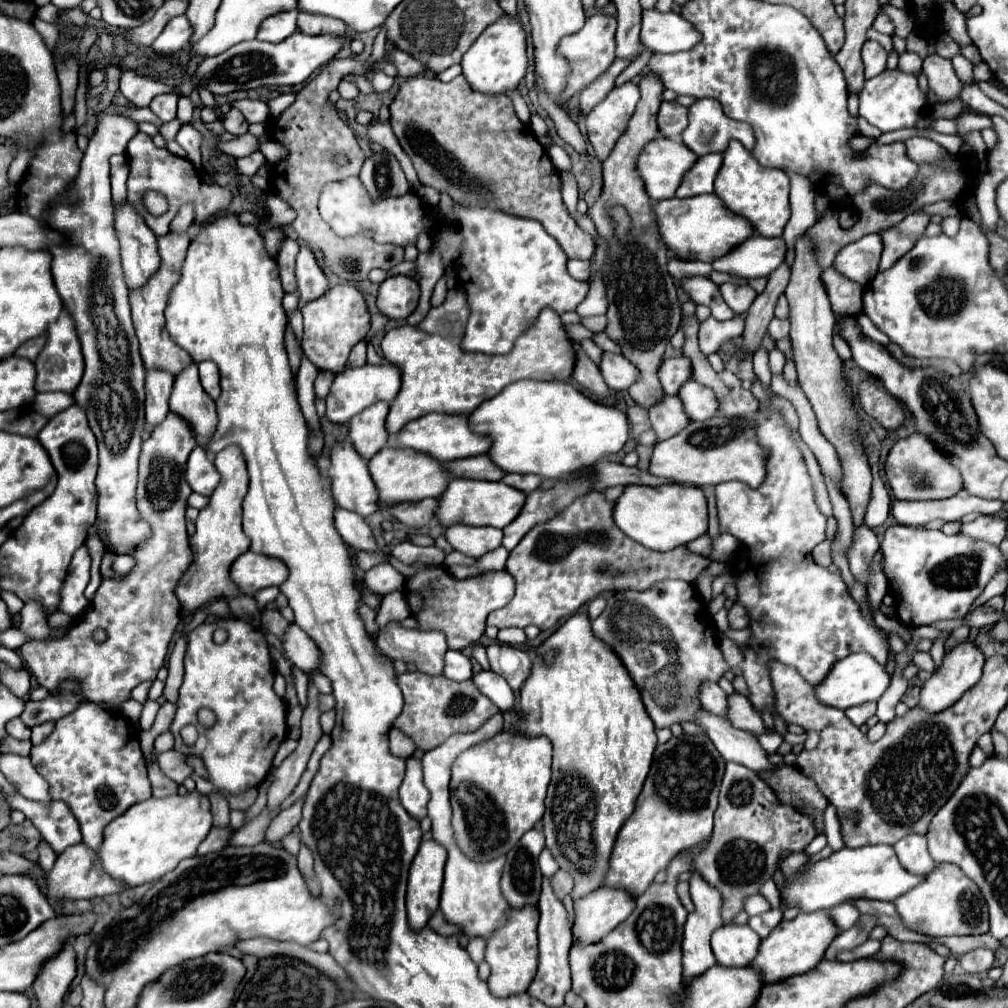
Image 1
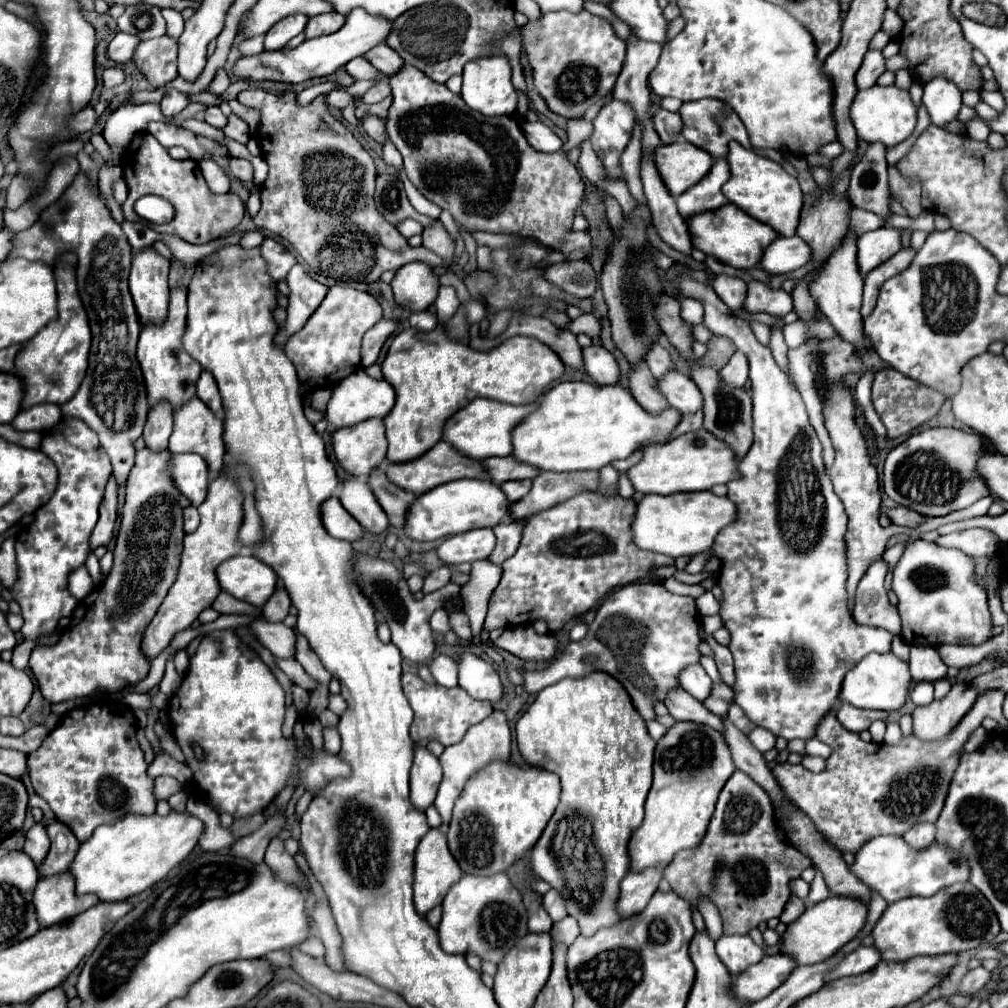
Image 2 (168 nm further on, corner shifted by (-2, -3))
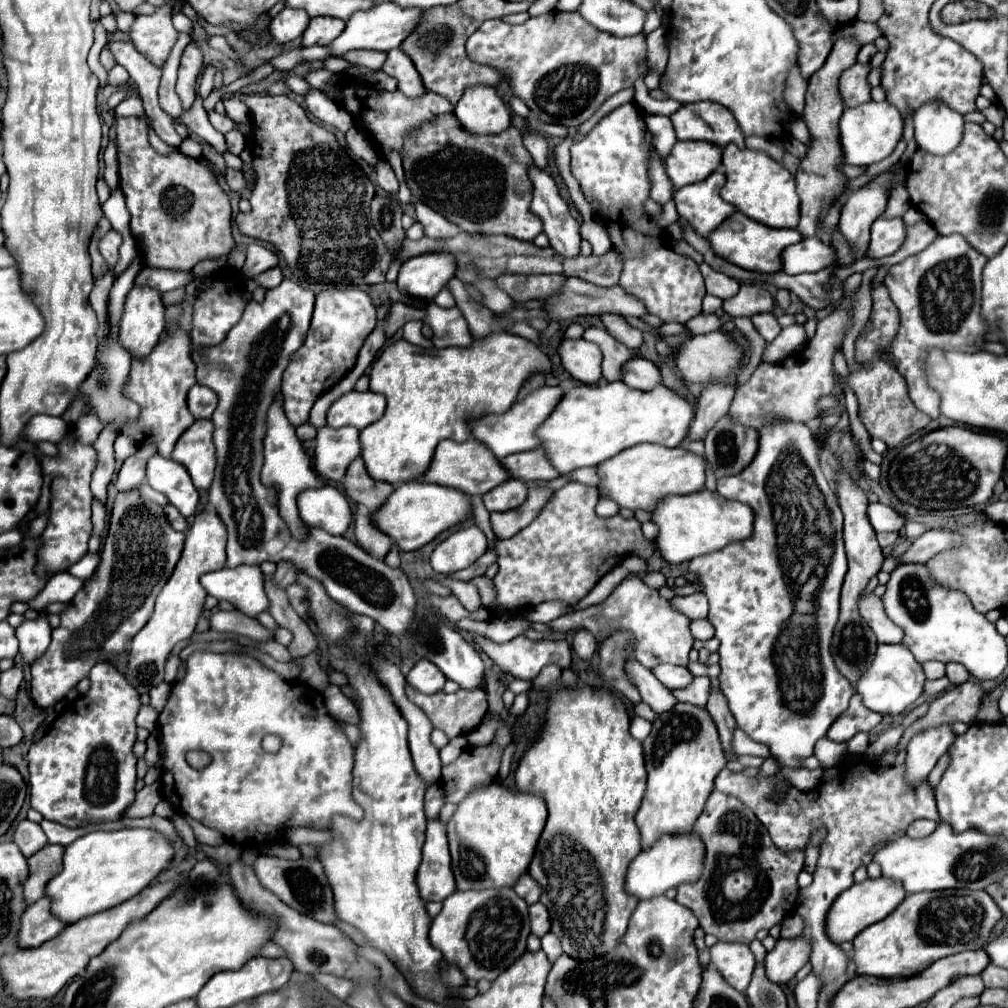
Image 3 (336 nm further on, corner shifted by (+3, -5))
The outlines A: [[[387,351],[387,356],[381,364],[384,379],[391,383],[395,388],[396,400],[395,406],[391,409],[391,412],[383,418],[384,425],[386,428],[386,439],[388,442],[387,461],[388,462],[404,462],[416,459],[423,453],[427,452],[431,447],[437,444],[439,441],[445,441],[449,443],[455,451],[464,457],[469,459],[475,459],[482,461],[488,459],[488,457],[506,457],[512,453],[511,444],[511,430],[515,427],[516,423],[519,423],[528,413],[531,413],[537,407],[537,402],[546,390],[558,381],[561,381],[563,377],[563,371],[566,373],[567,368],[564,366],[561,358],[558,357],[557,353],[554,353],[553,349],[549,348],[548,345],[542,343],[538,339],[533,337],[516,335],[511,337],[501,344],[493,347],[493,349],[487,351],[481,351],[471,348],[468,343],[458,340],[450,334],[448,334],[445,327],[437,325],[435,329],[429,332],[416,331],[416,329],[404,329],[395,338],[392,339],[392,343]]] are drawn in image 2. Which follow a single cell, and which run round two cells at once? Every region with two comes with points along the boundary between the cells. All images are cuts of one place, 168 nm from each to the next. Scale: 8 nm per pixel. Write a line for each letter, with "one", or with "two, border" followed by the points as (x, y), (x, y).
A: two, border (536, 402), (511, 404), (486, 397), (473, 398), (442, 424), (440, 440)

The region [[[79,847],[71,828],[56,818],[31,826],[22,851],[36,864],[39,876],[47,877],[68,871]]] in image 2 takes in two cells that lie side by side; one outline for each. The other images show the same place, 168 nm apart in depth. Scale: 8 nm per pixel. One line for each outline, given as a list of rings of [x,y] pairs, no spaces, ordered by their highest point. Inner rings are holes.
[[[57,818],[48,823],[42,820],[42,824],[50,840],[50,849],[47,857],[39,864],[39,876],[47,877],[68,871],[79,850],[80,841],[71,828]]]
[[[42,822],[34,824],[27,831],[24,849],[22,851],[31,857],[37,867],[47,857],[50,849],[50,840]]]

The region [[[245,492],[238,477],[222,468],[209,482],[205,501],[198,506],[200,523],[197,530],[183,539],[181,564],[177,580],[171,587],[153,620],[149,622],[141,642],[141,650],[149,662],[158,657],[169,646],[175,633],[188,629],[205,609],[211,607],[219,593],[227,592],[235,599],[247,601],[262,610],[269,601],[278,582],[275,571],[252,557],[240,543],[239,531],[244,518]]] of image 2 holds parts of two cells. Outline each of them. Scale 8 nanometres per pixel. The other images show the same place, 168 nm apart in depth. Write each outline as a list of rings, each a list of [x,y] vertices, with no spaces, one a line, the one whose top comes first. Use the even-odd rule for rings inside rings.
[[[222,468],[209,482],[205,501],[198,506],[200,523],[197,530],[186,534],[183,539],[181,564],[177,580],[171,587],[153,620],[149,622],[141,642],[141,650],[149,662],[158,657],[169,646],[175,633],[188,629],[205,609],[222,593],[216,569],[227,559],[246,553],[247,548],[240,543],[239,531],[244,518],[245,492],[238,477],[230,470]]]
[[[248,552],[223,561],[216,569],[222,592],[262,610],[278,582],[275,571]]]

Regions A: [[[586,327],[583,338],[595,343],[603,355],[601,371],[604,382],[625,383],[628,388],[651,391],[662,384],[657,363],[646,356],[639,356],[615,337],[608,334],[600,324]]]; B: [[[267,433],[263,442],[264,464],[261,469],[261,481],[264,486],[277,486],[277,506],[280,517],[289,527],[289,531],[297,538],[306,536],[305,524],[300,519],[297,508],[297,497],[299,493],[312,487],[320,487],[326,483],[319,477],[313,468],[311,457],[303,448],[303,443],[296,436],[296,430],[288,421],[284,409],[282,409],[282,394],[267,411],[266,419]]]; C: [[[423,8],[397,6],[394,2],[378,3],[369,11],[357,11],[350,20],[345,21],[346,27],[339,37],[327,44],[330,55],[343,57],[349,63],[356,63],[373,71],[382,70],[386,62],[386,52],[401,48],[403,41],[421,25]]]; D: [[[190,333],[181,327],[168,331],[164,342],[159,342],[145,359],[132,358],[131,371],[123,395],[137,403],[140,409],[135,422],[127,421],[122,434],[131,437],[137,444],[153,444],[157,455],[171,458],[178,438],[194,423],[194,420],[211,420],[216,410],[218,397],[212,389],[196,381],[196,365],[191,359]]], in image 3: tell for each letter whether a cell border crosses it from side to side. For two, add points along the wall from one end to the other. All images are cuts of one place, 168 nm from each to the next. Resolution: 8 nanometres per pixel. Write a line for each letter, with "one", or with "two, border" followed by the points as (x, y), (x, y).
A: two, border (635, 355), (622, 366), (619, 375), (620, 381)
B: one
C: two, border (385, 52), (375, 49), (353, 49), (348, 50), (341, 56)
D: two, border (196, 384), (186, 393), (186, 405), (194, 419)

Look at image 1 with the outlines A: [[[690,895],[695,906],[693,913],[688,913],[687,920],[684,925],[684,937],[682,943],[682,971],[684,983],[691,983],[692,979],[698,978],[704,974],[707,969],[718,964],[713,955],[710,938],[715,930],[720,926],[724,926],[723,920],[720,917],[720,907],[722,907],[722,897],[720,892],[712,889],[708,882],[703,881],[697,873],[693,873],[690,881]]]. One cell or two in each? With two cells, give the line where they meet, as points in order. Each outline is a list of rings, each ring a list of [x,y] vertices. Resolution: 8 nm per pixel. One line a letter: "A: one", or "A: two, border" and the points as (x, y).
A: one

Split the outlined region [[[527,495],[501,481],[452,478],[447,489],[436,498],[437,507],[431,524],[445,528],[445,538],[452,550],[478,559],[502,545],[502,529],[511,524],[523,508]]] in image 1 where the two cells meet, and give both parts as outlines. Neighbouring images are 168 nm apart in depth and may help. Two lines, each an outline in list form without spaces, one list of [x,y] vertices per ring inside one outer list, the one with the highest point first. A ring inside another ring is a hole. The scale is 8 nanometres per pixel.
[[[452,478],[445,492],[436,498],[437,507],[435,508],[431,524],[438,524],[444,528],[465,524],[503,529],[517,518],[526,499],[527,495],[524,492],[507,486],[501,481]]]
[[[457,524],[446,527],[445,530],[444,535],[451,544],[451,549],[473,559],[481,558],[502,545],[502,529]]]

